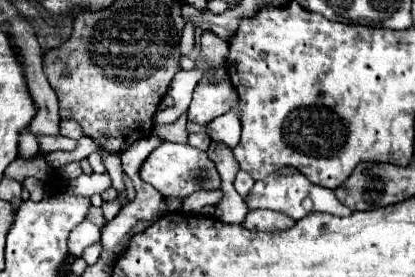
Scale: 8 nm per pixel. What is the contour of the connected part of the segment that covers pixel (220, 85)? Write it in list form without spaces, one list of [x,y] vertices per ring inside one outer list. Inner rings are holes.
[[[203,77],[195,87],[187,117],[199,125],[207,125],[215,117],[225,115],[237,99],[237,91],[229,79],[215,81],[211,77]]]

